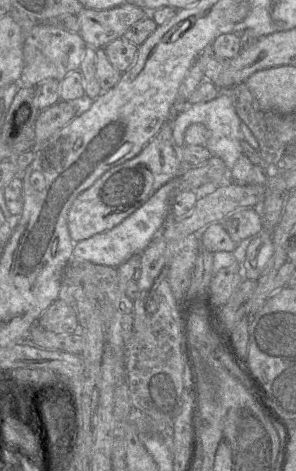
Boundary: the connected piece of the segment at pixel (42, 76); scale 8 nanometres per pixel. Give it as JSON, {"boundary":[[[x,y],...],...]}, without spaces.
{"boundary":[[[38,23],[26,35],[23,42],[24,67],[19,87],[34,87],[46,79],[61,81],[79,69],[86,43],[79,33],[72,33],[47,23]]]}

